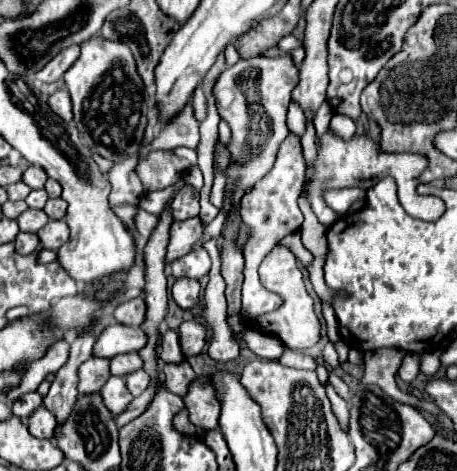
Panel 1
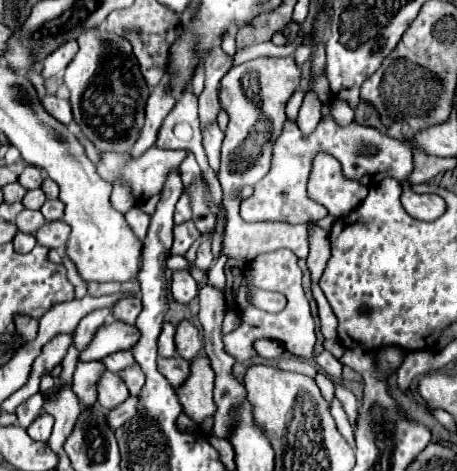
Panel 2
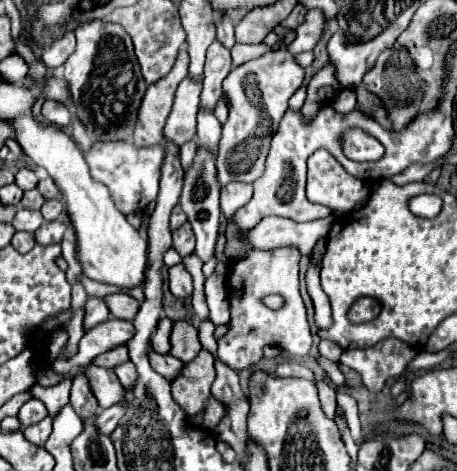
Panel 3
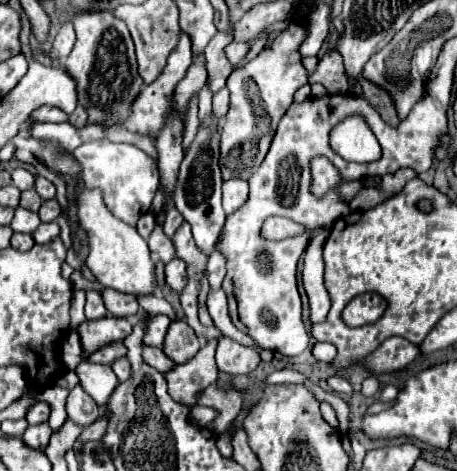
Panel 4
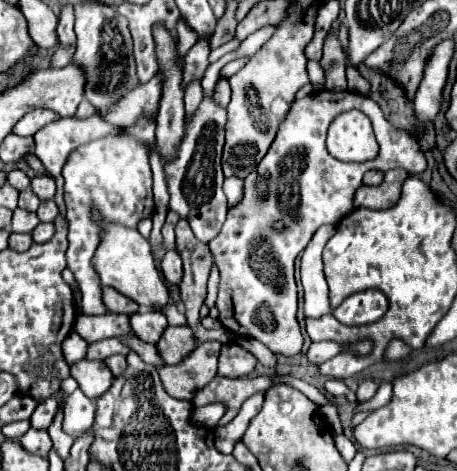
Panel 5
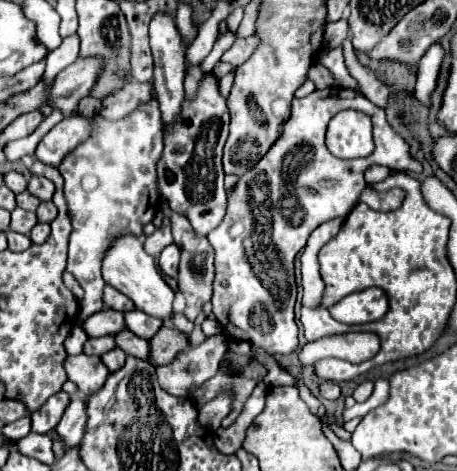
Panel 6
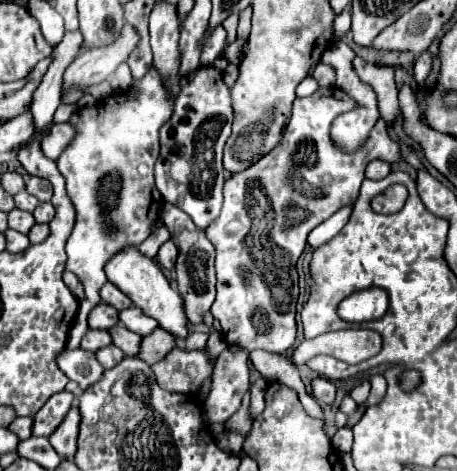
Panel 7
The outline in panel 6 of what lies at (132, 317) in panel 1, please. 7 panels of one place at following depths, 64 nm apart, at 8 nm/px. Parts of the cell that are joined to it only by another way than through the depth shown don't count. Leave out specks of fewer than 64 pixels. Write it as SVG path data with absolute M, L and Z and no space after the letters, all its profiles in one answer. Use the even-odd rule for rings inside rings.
M106 286L104 288L104 304L112 310L120 310L120 312L130 312L134 310L134 302L130 298L126 298L124 294L120 294L116 288Z

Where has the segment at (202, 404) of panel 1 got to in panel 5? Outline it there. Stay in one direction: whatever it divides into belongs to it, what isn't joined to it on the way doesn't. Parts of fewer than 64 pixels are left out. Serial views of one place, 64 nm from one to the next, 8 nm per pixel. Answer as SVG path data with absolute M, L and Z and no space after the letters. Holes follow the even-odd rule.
M206 341L180 364L162 366L158 372L166 392L172 398L192 402L196 390L204 388L216 376L220 346L222 344L218 341Z

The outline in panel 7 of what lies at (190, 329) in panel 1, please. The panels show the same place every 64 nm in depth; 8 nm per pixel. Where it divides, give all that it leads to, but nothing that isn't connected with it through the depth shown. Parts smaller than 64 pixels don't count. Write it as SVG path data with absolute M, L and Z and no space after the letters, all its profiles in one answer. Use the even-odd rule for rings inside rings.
M156 328L152 334L148 334L142 340L142 350L140 350L140 358L146 364L156 364L160 362L170 350L176 348L178 338L172 336L170 332L166 332L164 328Z

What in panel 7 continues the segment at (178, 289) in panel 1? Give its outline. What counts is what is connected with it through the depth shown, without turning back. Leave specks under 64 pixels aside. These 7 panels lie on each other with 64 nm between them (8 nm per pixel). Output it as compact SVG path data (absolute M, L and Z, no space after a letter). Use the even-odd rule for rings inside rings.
M168 240L168 242L166 242L166 244L160 248L160 252L158 252L156 260L158 260L158 264L160 264L162 268L172 270L172 268L174 268L174 264L176 264L176 256L178 256L176 244L174 244L172 240Z

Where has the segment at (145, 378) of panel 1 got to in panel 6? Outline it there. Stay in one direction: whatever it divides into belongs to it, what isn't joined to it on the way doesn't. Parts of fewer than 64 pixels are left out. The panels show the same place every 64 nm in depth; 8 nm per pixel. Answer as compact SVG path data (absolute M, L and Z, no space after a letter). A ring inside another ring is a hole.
M116 348L116 350L112 350L112 352L106 352L106 354L102 356L102 362L108 366L110 372L120 370L120 368L124 366L124 360L126 360L126 354L124 354L120 348Z

